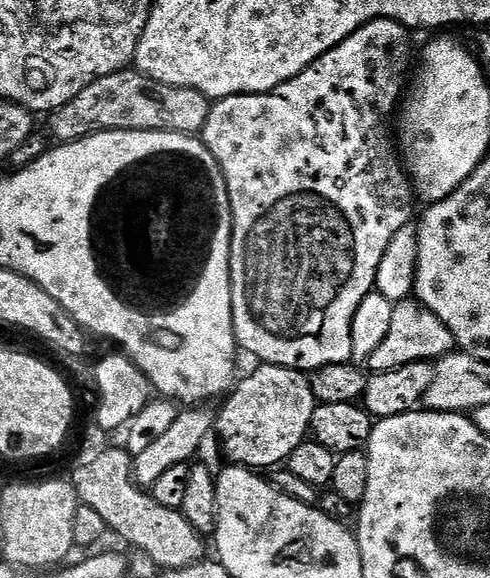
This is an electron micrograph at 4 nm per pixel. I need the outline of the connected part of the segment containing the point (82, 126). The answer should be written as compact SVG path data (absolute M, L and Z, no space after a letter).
M126 68L115 72L111 76L103 76L83 90L71 104L52 111L48 119L48 133L58 143L78 142L89 134L98 134L104 130L166 130L176 134L200 135L202 128L207 124L211 109L211 100L203 92L191 88L175 88L167 84L159 84L148 78L136 68Z

